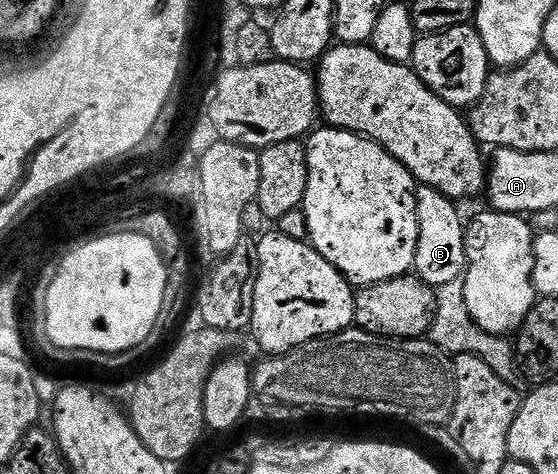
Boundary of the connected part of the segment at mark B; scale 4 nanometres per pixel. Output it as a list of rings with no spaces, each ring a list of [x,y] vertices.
[[[420,185],[416,190],[416,210],[418,211],[418,251],[416,252],[415,276],[426,284],[437,287],[461,280],[468,267],[466,255],[465,218],[460,218],[456,210],[457,202],[442,195],[437,189]]]

